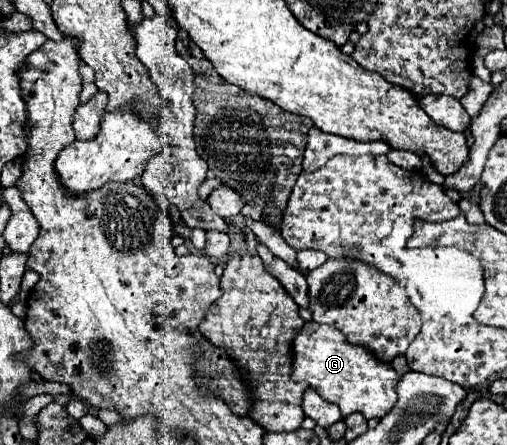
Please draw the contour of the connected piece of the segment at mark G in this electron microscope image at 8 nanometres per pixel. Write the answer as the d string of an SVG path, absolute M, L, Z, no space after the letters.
M313 320L305 322L305 326L295 334L295 338L291 342L291 362L293 362L291 380L295 378L295 382L307 382L317 394L321 394L321 398L337 404L341 408L343 418L351 412L361 412L361 414L365 414L367 420L375 418L375 416L381 418L395 404L395 378L399 378L399 376L395 374L391 364L383 366L383 362L375 362L375 356L369 350L363 350L361 346L351 346L343 338L343 334L333 326L321 326Z

